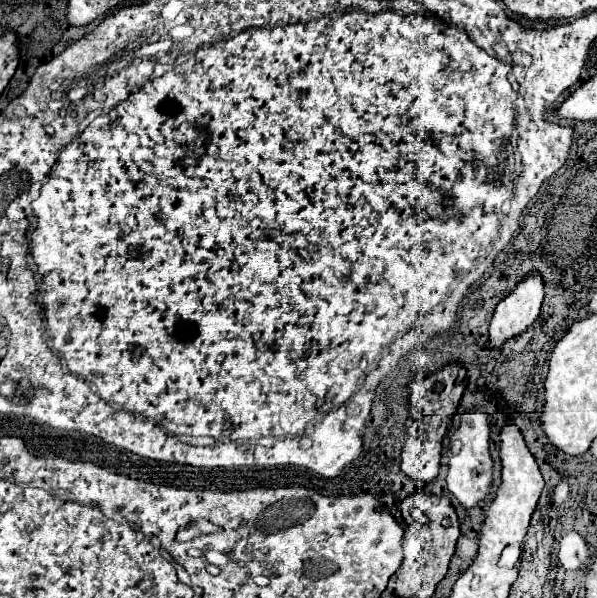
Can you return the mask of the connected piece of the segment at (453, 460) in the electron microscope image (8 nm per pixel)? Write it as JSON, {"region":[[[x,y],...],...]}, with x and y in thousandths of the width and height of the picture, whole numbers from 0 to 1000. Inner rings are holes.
{"region":[[[779,689],[762,726],[752,739],[752,793],[749,816],[752,823],[779,846],[779,853],[806,843],[822,819],[826,806],[826,766],[819,759],[819,702],[812,689]]]}

